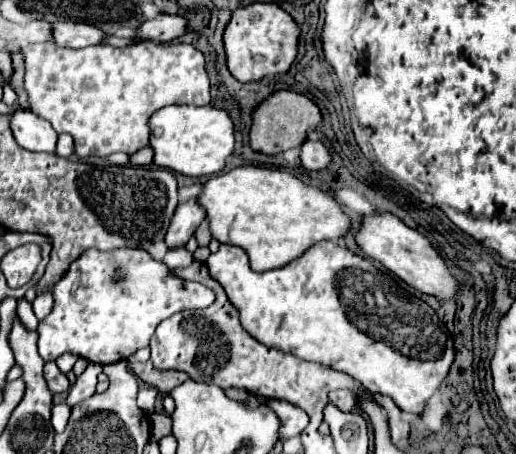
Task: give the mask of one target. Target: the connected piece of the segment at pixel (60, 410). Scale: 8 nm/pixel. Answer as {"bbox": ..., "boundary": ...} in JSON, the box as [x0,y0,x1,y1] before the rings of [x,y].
{"bbox":[51,402,69,432],"boundary":[[[61,402],[61,404],[55,404],[53,406],[53,416],[51,416],[51,424],[55,428],[55,432],[63,432],[65,426],[67,426],[67,420],[69,420],[69,404],[67,402]]]}

